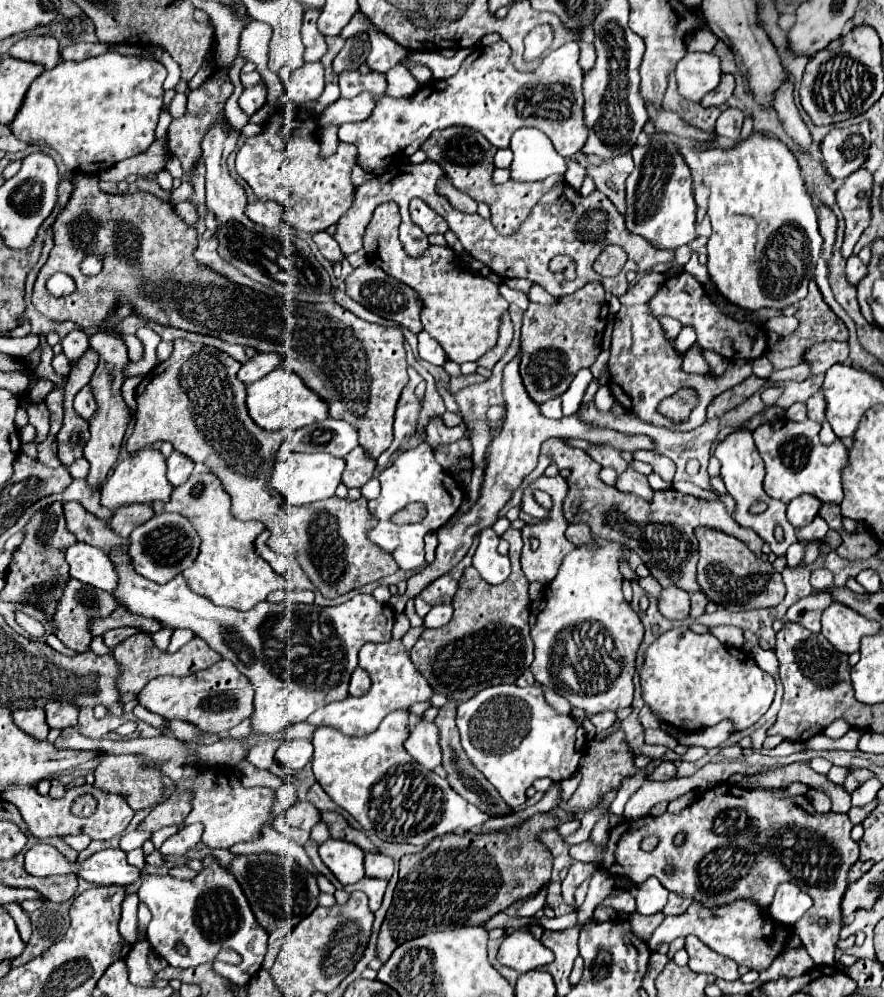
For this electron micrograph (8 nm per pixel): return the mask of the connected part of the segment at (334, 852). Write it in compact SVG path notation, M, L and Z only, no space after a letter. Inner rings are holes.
M328 838L320 844L320 858L340 884L354 884L364 878L364 852L356 844Z

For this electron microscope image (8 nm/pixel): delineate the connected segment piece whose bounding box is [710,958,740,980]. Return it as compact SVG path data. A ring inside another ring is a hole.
M726 958L726 972L710 972L712 976L716 978L724 978L724 980L738 980L740 974L738 974L738 964L730 958Z

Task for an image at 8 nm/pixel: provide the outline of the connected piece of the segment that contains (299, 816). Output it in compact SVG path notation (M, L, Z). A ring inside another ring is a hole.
M294 802L286 810L286 820L290 826L310 830L314 824L320 822L320 812L310 802Z

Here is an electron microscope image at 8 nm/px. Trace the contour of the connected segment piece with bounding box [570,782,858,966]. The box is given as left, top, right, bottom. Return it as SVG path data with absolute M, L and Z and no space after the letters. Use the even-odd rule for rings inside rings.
M724 782L706 790L680 814L664 812L640 820L624 818L610 830L604 850L586 840L572 846L570 856L602 868L610 876L624 876L634 884L644 884L648 876L656 876L666 890L710 908L740 898L768 908L776 886L792 882L814 900L814 908L796 922L796 934L818 966L832 966L834 944L844 926L840 904L848 888L848 870L858 860L858 842L850 838L850 830L852 822L848 814L818 814L806 796L774 798L772 790L756 792ZM648 834L660 838L654 852L640 848L642 838ZM676 834L684 834L680 846L674 844ZM666 864L676 866L672 876L664 872ZM820 918L826 918L828 924L820 926Z

